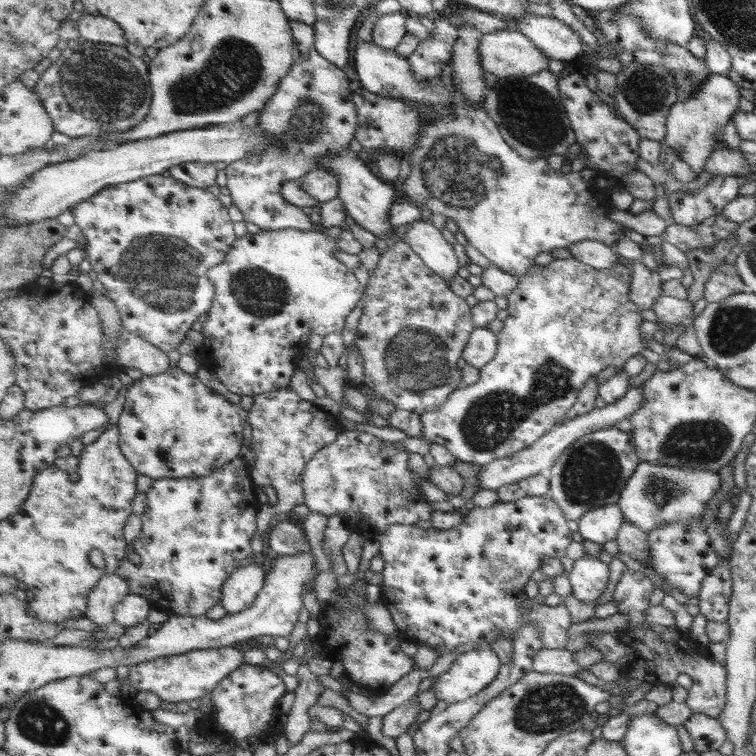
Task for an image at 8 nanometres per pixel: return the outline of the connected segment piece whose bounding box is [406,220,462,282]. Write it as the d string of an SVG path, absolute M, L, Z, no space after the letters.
M422 220L410 223L406 241L416 249L428 266L448 282L458 274L462 266L456 254L459 247L456 244L450 244L444 238L442 229L438 229L433 223Z

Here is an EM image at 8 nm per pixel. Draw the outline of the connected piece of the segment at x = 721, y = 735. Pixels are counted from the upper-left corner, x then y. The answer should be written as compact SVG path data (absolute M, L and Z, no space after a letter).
M693 712L683 725L699 753L718 750L727 738L718 718L700 712Z

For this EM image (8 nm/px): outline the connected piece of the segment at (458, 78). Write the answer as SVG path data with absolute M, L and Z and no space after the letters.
M464 21L462 27L458 27L460 39L454 47L452 68L455 86L462 90L468 100L478 106L487 100L490 89L486 82L486 69L482 65L480 46L486 33L476 29L470 21Z

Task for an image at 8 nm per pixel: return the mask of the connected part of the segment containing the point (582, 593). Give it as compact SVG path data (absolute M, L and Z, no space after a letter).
M586 555L575 562L575 568L569 576L574 586L575 595L585 603L595 604L596 600L608 588L608 582L610 582L610 566L604 564L599 557L594 558L594 556Z

